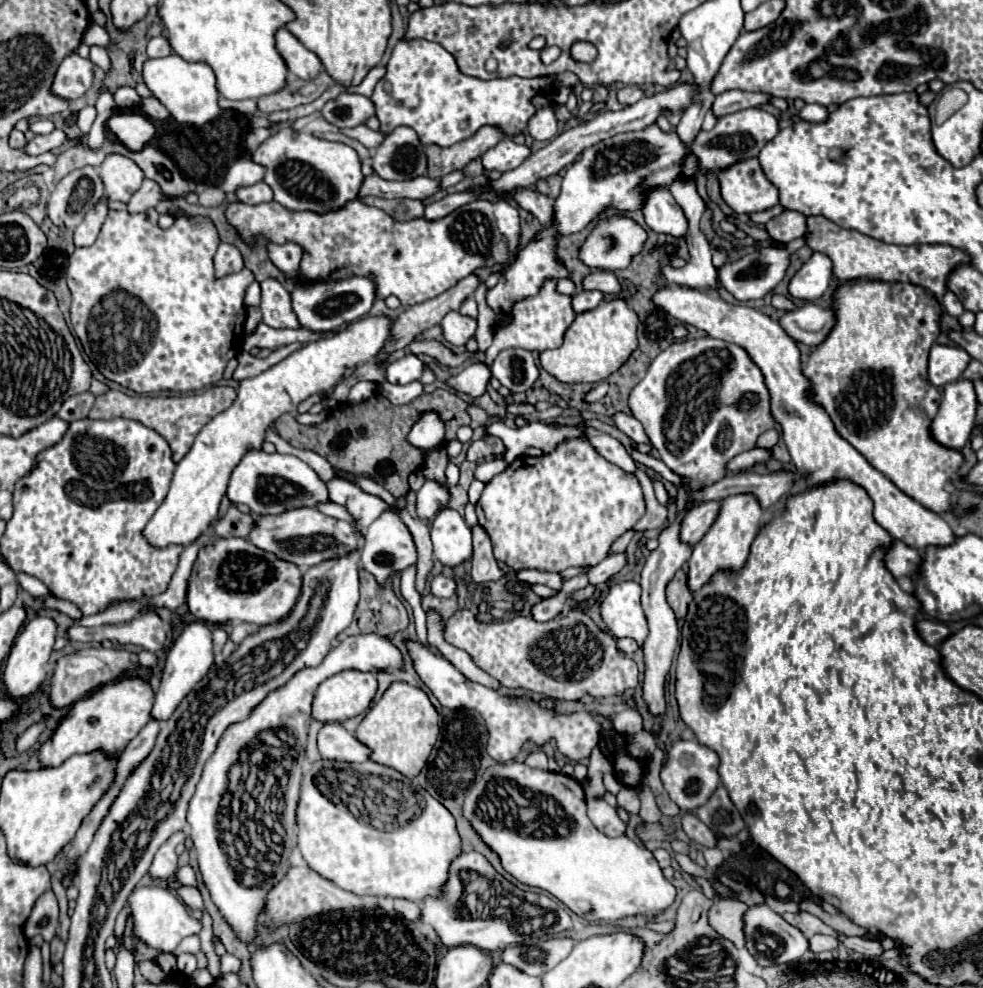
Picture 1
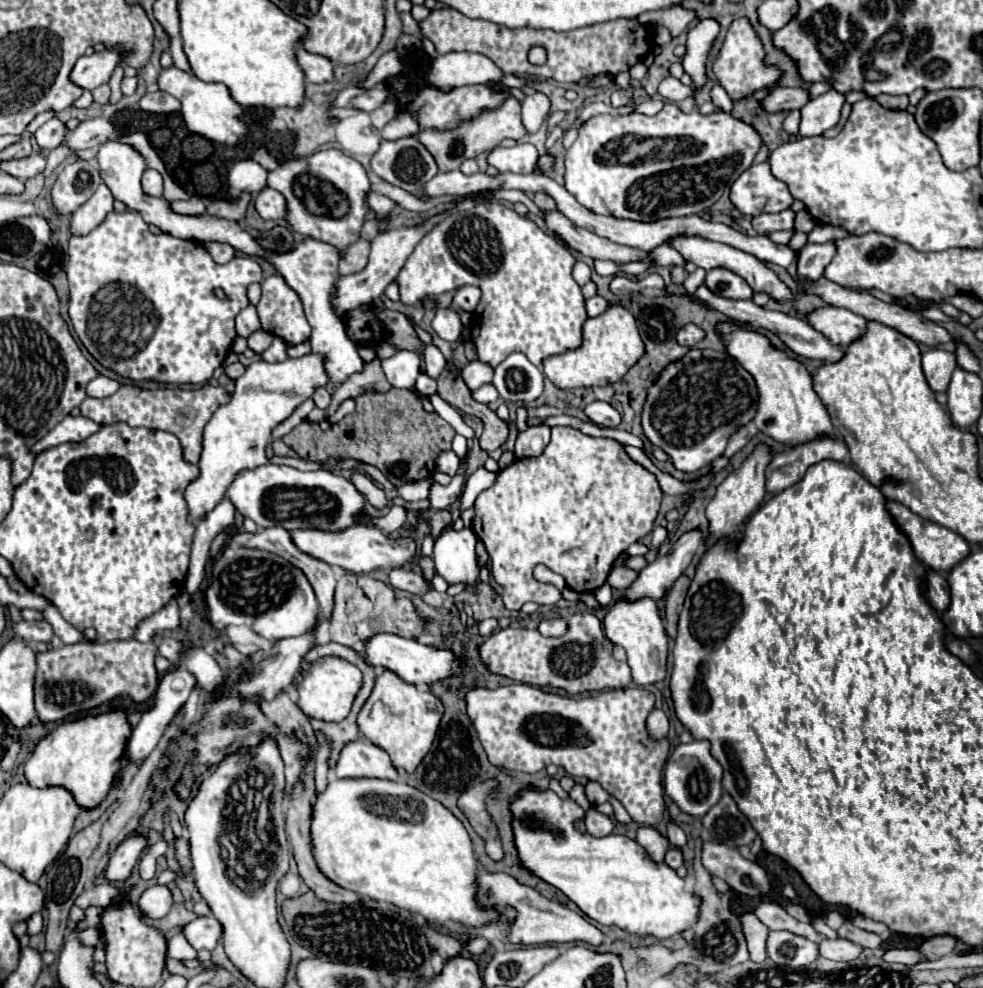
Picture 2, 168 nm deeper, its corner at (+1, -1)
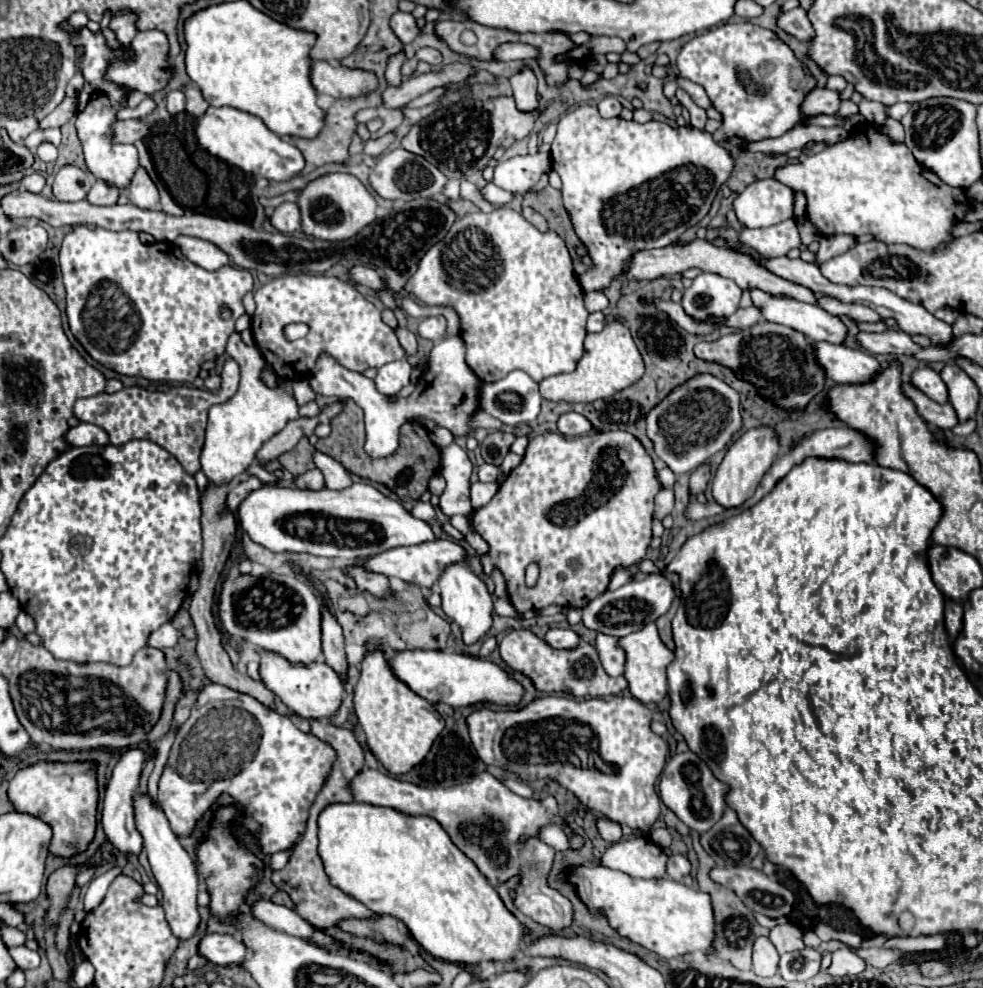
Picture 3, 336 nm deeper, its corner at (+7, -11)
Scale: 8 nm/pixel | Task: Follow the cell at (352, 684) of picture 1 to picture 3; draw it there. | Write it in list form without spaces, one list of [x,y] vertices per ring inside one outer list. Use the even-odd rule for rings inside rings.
[[[260,651],[260,675],[262,675],[264,685],[278,699],[282,699],[288,705],[288,709],[292,709],[296,715],[304,719],[330,719],[338,713],[344,699],[344,681],[326,663],[318,663],[318,661],[310,665],[290,663],[288,659],[276,653]]]

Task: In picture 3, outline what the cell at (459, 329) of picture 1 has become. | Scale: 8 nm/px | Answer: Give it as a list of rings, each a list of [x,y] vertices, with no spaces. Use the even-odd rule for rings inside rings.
[[[426,317],[420,327],[420,335],[430,341],[440,341],[446,337],[446,319],[444,317]]]

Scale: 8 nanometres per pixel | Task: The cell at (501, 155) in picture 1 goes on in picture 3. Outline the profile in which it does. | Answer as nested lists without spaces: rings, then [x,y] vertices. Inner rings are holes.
[[[536,151],[534,155],[524,155],[524,157],[512,157],[496,165],[492,183],[496,183],[506,191],[524,195],[526,191],[534,189],[540,175],[550,171],[550,167],[552,159],[550,153],[546,151]]]

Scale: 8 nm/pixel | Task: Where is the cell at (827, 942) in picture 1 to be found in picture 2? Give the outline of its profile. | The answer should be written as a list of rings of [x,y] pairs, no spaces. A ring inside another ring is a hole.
[[[840,937],[834,941],[830,941],[830,939],[820,941],[820,955],[830,961],[854,961],[860,957],[862,951],[864,949],[860,945],[856,945],[848,939],[840,939]]]

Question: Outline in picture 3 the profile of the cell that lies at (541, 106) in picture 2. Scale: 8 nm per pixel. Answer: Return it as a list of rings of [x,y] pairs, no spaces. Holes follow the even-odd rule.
[[[530,69],[514,75],[510,79],[512,83],[512,91],[514,91],[514,101],[518,111],[522,113],[530,113],[530,111],[538,111],[538,93],[536,93],[536,77]]]

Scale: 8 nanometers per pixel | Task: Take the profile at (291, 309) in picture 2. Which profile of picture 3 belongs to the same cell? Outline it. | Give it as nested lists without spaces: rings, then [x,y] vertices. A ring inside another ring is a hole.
[[[324,275],[276,277],[254,291],[254,299],[256,313],[252,315],[252,335],[266,363],[274,367],[278,377],[306,377],[320,355],[330,355],[352,371],[382,367],[384,363],[406,357],[398,345],[396,333],[382,323],[380,309],[342,279]],[[292,323],[306,323],[310,333],[296,341],[284,339],[282,331]]]

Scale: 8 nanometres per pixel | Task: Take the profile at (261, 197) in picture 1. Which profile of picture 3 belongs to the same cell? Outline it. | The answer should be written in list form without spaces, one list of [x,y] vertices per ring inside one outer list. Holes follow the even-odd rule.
[[[282,203],[274,209],[270,215],[270,223],[280,233],[294,233],[300,229],[300,217],[298,217],[298,205],[296,203]]]

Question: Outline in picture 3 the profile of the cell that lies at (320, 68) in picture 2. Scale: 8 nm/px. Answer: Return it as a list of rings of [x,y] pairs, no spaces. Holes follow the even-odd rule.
[[[326,61],[312,63],[310,79],[318,93],[326,93],[332,97],[358,97],[362,93],[376,89],[378,85],[378,79],[374,77],[374,73],[334,67]]]

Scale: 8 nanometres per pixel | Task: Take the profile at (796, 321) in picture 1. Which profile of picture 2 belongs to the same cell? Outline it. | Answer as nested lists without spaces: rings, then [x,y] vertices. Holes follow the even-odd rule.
[[[822,307],[808,315],[808,323],[824,333],[832,343],[846,347],[864,335],[868,321],[848,309]]]

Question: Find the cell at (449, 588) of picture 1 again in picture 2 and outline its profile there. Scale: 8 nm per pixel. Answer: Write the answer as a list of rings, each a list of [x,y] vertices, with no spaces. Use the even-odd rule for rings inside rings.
[[[392,569],[388,573],[388,585],[392,589],[408,591],[412,595],[420,595],[420,593],[426,593],[430,589],[430,583],[424,577],[420,577],[414,571],[408,571],[408,569]]]

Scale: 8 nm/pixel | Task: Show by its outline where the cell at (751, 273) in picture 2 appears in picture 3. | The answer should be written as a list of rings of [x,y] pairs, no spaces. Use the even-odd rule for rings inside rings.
[[[752,287],[748,289],[750,293],[750,299],[752,299],[752,305],[756,309],[760,309],[762,317],[770,323],[778,323],[778,325],[786,325],[786,327],[792,327],[796,331],[800,331],[806,339],[810,341],[830,341],[830,343],[842,343],[844,337],[846,337],[846,327],[844,323],[826,313],[824,309],[816,307],[816,305],[808,305],[808,303],[802,303],[802,301],[794,301],[794,299],[786,299],[786,297],[776,297],[776,295],[770,295],[758,287]]]

